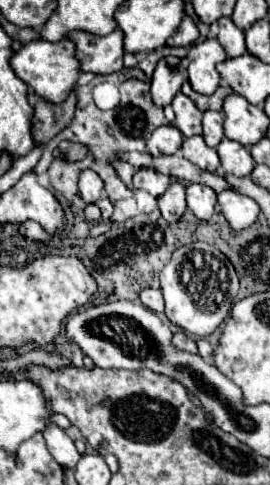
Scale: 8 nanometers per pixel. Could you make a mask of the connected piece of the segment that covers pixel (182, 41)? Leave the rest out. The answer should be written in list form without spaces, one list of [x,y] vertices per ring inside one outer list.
[[[187,16],[183,18],[183,22],[179,24],[177,34],[171,38],[171,46],[189,46],[199,38],[199,30],[195,26],[195,22]]]

